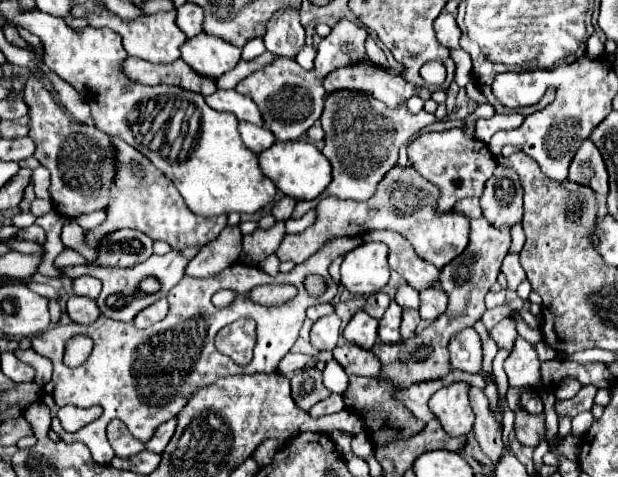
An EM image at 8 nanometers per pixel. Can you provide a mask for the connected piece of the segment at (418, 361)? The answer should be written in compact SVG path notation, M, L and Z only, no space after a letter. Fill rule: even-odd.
M485 218L471 220L471 236L469 236L469 246L467 250L449 262L441 270L441 288L449 296L449 306L447 310L427 328L423 328L419 334L409 338L407 342L397 342L397 344L385 344L385 342L375 342L371 352L379 358L381 362L381 372L377 378L353 375L349 377L349 384L343 400L345 406L359 414L363 422L367 424L367 436L373 446L383 446L395 438L409 438L419 434L423 430L425 422L419 422L397 398L395 392L409 388L415 382L427 382L427 380L439 380L449 374L451 364L449 364L449 350L447 344L449 340L463 330L465 326L473 326L485 312L485 294L489 292L491 284L497 282L497 274L501 268L503 258L507 256L511 244L509 228L493 228Z

